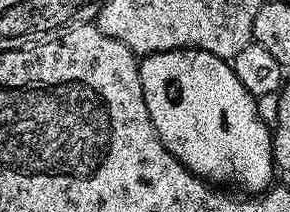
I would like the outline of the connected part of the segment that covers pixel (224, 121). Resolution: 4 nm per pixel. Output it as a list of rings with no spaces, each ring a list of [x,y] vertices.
[[[185,49],[182,51],[163,51],[162,53],[143,56],[143,58],[139,60],[139,65],[142,93],[146,97],[146,109],[150,113],[150,121],[154,125],[158,137],[166,145],[168,152],[178,161],[182,161],[182,165],[186,165],[188,171],[199,175],[201,179],[212,185],[220,185],[216,183],[229,183],[232,187],[241,187],[241,189],[244,190],[241,192],[244,193],[263,193],[273,186],[272,131],[270,130],[269,124],[267,127],[267,125],[264,124],[263,117],[260,116],[260,107],[256,104],[259,103],[257,96],[250,94],[246,89],[246,85],[242,85],[242,81],[238,81],[238,77],[234,73],[234,69],[229,60],[219,59],[214,53]]]

